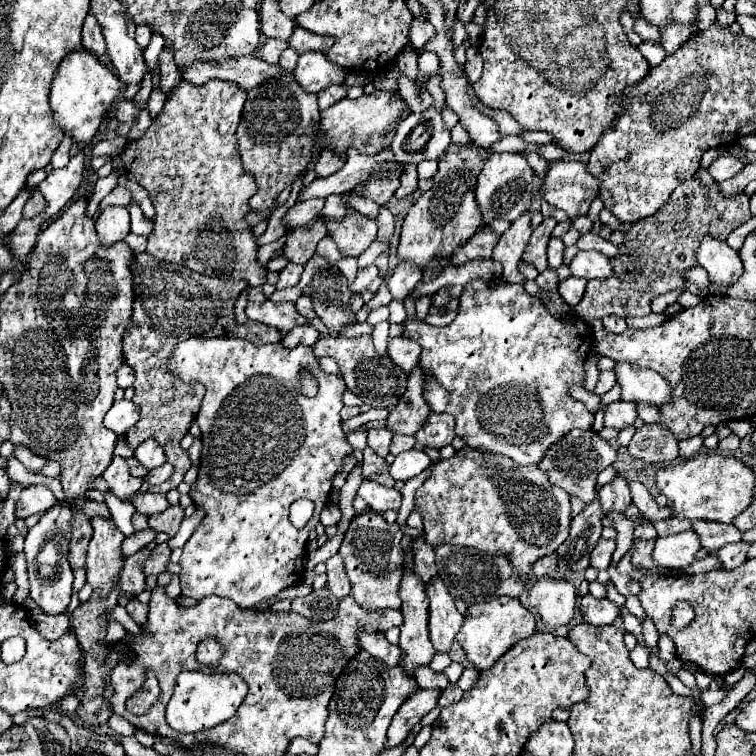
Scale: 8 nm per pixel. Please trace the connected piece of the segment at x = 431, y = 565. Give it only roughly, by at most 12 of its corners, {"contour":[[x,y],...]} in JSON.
{"contour":[[415,540],[415,574],[427,586],[437,576],[435,552]]}

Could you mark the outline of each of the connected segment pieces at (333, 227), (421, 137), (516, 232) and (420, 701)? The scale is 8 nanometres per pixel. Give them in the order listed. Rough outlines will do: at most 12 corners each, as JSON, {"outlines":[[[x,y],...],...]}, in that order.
{"outlines":[[[349,204],[343,222],[325,224],[337,250],[357,258],[377,236],[375,222]],[[431,106],[409,114],[391,142],[401,164],[443,156],[451,132]],[[525,212],[495,246],[505,282],[525,282],[517,264],[531,234]],[[417,690],[397,710],[387,748],[405,742],[411,728],[437,706],[437,690]]]}

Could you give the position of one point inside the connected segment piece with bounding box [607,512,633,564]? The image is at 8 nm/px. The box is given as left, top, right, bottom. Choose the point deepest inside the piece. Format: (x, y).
(624, 527)

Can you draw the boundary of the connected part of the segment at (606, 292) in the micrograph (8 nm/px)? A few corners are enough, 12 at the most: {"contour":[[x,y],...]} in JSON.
{"contour":[[697,176],[625,232],[577,316],[647,316],[697,248],[751,218]]}

